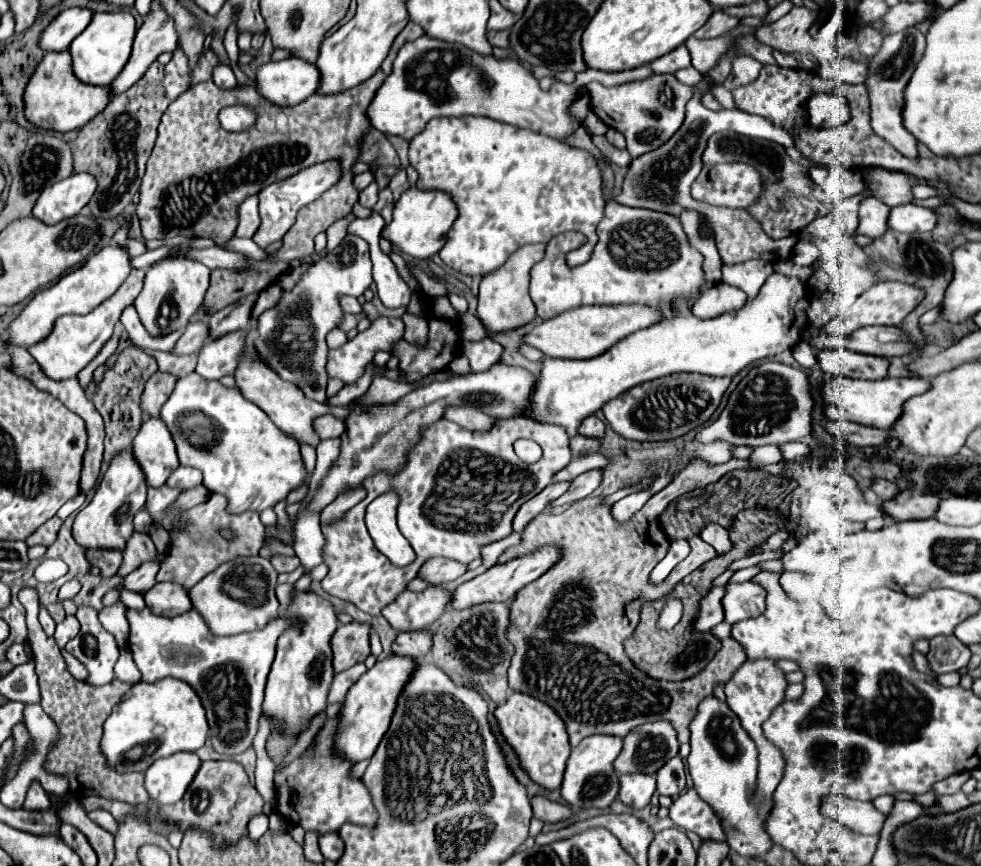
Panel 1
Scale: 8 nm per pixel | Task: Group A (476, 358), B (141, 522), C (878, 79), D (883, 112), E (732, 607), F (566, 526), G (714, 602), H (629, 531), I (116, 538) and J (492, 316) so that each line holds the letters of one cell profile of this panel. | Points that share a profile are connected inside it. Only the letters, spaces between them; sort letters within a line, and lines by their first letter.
A
B
C D
E
F H
G
I
J

